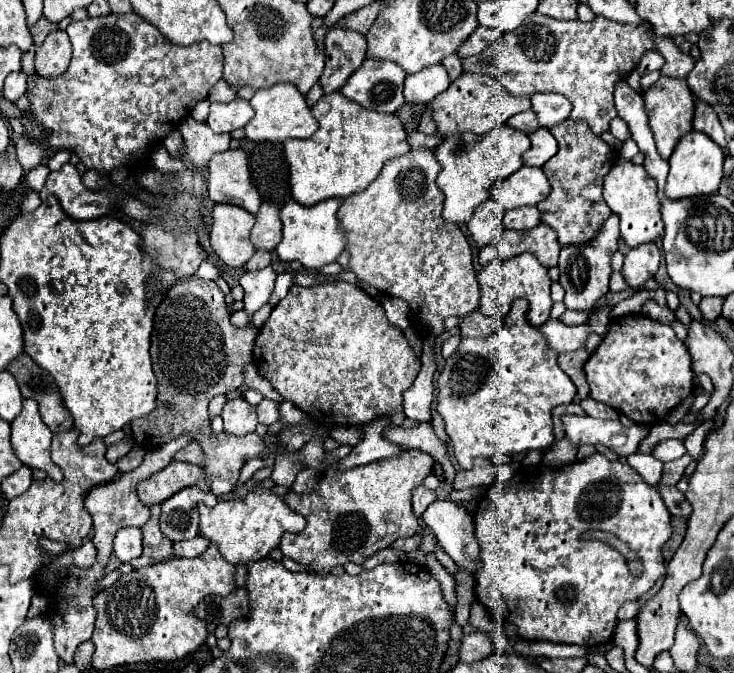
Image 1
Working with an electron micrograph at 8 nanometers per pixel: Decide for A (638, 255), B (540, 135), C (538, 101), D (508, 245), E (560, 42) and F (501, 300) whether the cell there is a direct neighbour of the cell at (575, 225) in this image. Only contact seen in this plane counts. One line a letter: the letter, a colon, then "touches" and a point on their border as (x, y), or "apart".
A: apart
B: touches (557, 146)
C: touches (559, 122)
D: touches (554, 230)
E: touches (587, 125)
F: apart

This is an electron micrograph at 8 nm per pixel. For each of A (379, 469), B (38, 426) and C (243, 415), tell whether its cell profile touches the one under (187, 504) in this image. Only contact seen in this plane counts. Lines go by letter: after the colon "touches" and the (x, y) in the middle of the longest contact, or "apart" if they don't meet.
A: apart
B: apart
C: apart

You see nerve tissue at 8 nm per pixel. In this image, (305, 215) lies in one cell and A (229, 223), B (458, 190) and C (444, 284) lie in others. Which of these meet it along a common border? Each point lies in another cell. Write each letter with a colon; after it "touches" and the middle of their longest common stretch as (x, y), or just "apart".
A: apart
B: apart
C: touches (338, 225)

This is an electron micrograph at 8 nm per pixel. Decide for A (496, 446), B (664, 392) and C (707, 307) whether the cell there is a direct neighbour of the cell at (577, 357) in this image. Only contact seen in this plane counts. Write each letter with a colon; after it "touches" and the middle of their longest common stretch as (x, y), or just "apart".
A: touches (568, 376)
B: touches (585, 376)
C: apart

